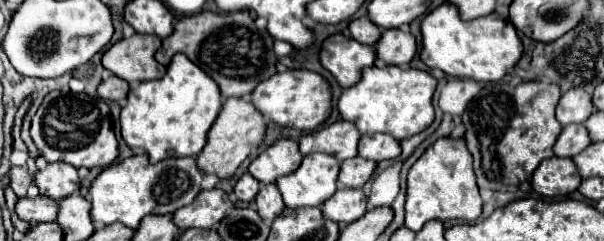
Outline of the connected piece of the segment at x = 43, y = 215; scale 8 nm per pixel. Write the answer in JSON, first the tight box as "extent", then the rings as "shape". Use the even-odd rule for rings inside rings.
{"extent":[16,196,58,224],"shape":[[[38,196],[36,200],[20,198],[16,204],[16,214],[30,224],[54,222],[58,216],[58,202],[44,196]]]}

